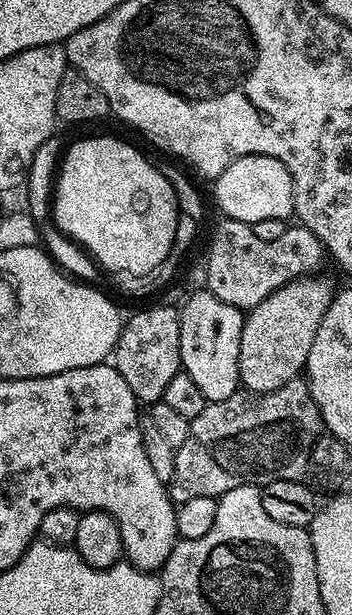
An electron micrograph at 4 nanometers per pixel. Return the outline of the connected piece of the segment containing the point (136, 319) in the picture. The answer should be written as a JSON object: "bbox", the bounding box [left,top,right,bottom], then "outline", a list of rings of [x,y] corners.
{"bbox":[113,304,181,405],"outline":[[[159,304],[156,308],[143,308],[126,317],[113,353],[113,363],[121,378],[129,382],[129,390],[133,390],[140,405],[160,403],[165,394],[165,386],[169,386],[173,374],[181,370],[179,314],[178,307]]]}

